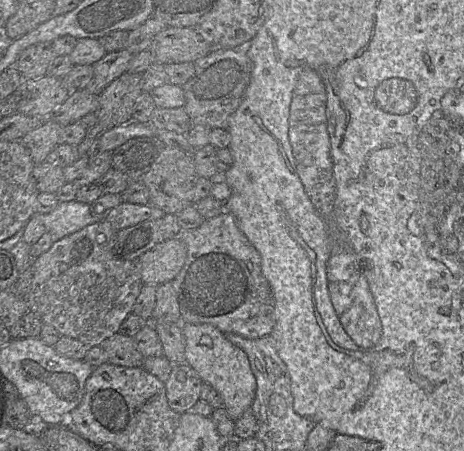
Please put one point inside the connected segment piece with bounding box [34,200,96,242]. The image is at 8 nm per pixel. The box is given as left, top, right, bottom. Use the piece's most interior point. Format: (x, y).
(69, 217)

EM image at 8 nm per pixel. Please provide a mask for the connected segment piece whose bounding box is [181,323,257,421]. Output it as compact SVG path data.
M185 323L181 329L186 344L185 363L195 370L203 383L211 385L219 393L228 415L236 421L251 408L256 395L257 383L246 353L229 342L214 325Z

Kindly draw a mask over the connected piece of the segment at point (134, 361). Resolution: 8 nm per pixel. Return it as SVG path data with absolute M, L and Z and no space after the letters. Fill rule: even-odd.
M116 333L99 345L108 357L108 363L123 367L142 367L144 357L136 348L133 337Z

